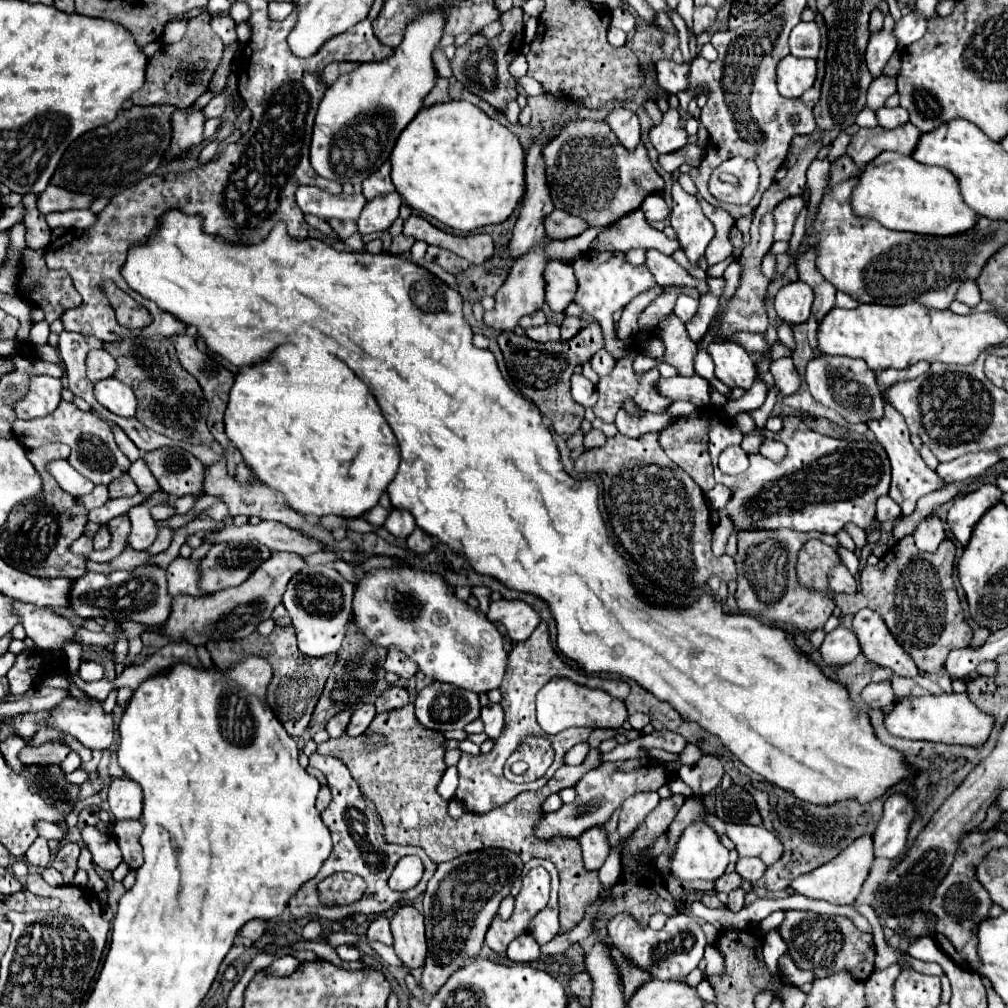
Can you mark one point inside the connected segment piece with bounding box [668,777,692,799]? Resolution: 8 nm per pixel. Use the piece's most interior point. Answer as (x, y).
(678, 787)

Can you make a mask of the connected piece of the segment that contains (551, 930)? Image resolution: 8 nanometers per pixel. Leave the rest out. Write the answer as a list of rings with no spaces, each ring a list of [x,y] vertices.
[[[532,859],[524,865],[524,873],[528,873],[532,867],[542,865],[551,877],[551,892],[548,905],[532,919],[532,923],[528,925],[528,933],[538,941],[538,945],[544,945],[548,941],[552,941],[558,935],[558,871],[556,867],[546,861],[546,859]]]

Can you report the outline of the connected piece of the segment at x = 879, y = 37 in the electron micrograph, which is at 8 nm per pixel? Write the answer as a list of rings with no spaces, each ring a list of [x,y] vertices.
[[[888,13],[884,17],[884,29],[880,33],[876,33],[874,37],[870,37],[870,41],[868,41],[866,65],[868,65],[872,77],[880,77],[882,75],[884,65],[888,63],[890,55],[896,51],[896,39],[892,37],[892,25],[894,25],[894,19]]]

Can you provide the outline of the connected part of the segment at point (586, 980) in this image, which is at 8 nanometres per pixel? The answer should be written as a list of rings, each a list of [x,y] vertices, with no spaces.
[[[578,973],[572,977],[570,981],[570,989],[574,995],[578,995],[580,999],[590,999],[592,997],[592,979],[588,977],[588,973]]]

